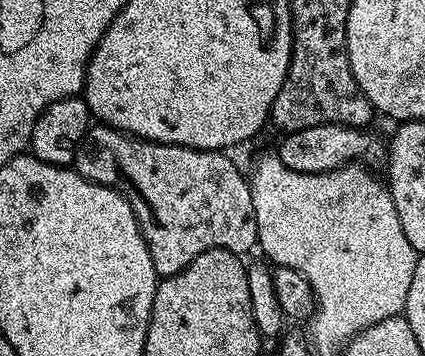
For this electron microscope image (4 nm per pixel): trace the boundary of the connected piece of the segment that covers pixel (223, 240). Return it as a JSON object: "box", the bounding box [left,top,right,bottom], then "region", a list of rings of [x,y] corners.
{"box":[74,123,258,278],"region":[[[96,123],[85,133],[82,143],[75,153],[74,168],[76,172],[81,173],[86,180],[93,181],[99,185],[110,185],[124,195],[124,198],[130,203],[134,215],[140,224],[142,235],[148,244],[150,259],[154,259],[154,267],[161,278],[169,277],[175,273],[180,273],[198,255],[202,255],[211,249],[225,249],[237,255],[245,255],[251,249],[255,250],[258,245],[258,219],[254,215],[254,199],[252,198],[252,187],[247,176],[240,174],[240,169],[234,162],[228,158],[229,154],[215,149],[191,149],[181,145],[163,145],[157,141],[141,141],[138,137],[133,137],[126,133],[121,133],[119,129],[112,128],[111,125]]]}

